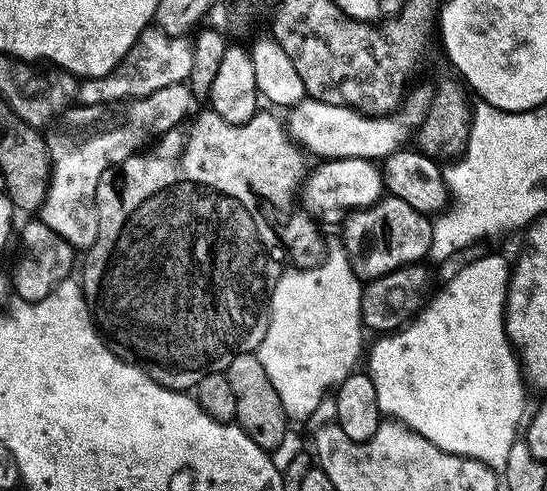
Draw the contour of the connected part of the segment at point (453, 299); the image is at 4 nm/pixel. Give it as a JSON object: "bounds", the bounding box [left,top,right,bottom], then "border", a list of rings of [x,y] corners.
{"bounds":[367,255,527,471],"border":[[[496,255],[464,267],[455,279],[442,284],[433,298],[428,298],[424,308],[399,335],[385,335],[378,340],[381,342],[374,347],[367,366],[369,377],[375,383],[377,402],[386,418],[396,419],[413,429],[443,452],[481,461],[494,471],[504,470],[507,455],[513,442],[518,440],[526,416],[527,382],[505,334],[505,296],[509,294],[510,272],[510,262]]]}

